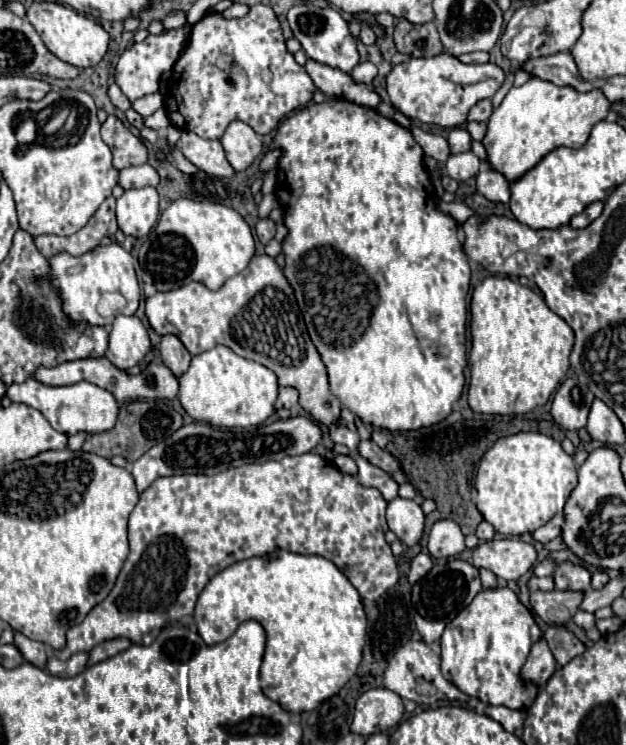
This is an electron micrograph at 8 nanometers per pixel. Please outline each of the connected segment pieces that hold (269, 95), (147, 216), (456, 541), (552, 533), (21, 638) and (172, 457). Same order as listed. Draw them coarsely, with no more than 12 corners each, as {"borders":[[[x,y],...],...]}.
{"borders":[[[269,5],[207,13],[167,83],[175,127],[267,135],[317,91]],[[155,187],[117,199],[125,235],[145,237],[159,219]],[[451,519],[437,521],[429,533],[431,557],[459,555],[463,533]],[[563,513],[533,533],[535,541],[549,543],[563,531]],[[15,633],[15,645],[29,663],[45,669],[47,649]],[[311,417],[247,429],[193,421],[131,467],[143,493],[165,475],[215,475],[303,455]]]}

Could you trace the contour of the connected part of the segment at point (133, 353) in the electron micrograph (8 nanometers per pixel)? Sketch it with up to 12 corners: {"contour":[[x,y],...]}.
{"contour":[[117,315],[105,353],[119,369],[135,367],[149,351],[137,315]]}

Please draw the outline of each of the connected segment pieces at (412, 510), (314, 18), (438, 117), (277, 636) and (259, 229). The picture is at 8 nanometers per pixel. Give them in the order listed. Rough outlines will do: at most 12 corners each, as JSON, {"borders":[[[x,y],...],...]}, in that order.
{"borders":[[[411,499],[387,505],[387,525],[405,545],[423,533],[425,515]],[[331,7],[289,9],[307,57],[349,73],[359,63],[349,23]],[[449,53],[387,75],[393,107],[449,129],[493,97],[503,69]],[[325,557],[237,561],[199,595],[207,645],[261,623],[261,689],[317,709],[355,675],[361,597]],[[269,217],[255,225],[259,241],[265,245],[275,237],[275,223]]]}

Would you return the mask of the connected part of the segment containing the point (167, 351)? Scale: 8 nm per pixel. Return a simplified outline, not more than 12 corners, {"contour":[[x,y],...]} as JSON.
{"contour":[[163,335],[161,361],[177,377],[191,355],[175,335]]}

